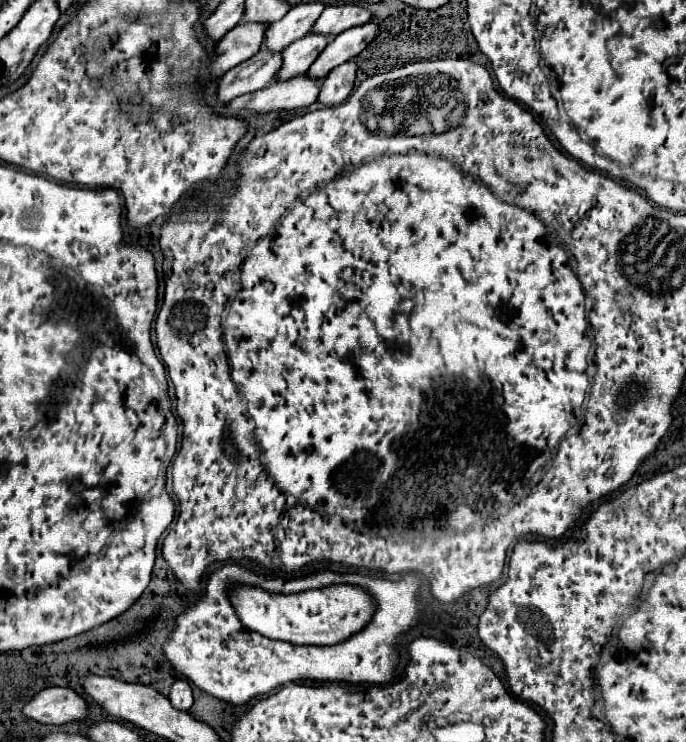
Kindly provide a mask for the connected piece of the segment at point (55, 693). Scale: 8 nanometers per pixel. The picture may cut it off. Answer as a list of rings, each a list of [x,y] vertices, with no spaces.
[[[48,687],[24,707],[24,713],[38,723],[66,725],[86,721],[90,717],[90,707],[70,687]]]

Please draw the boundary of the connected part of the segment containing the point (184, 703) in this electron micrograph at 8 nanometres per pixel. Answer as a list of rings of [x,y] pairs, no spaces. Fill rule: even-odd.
[[[184,679],[176,681],[176,683],[172,685],[172,689],[170,689],[170,695],[168,695],[168,699],[170,699],[172,707],[176,707],[176,709],[182,709],[182,711],[190,711],[192,703],[194,703],[194,699],[192,699],[192,689],[190,689],[190,683],[188,683],[188,681],[184,681]]]

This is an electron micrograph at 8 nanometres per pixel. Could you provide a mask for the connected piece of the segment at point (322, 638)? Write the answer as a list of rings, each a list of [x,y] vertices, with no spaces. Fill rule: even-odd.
[[[232,585],[228,589],[228,599],[248,631],[256,631],[264,637],[286,641],[292,645],[336,645],[362,631],[374,611],[374,597],[358,585],[328,585],[322,589],[310,589],[292,595],[270,593],[260,587]]]

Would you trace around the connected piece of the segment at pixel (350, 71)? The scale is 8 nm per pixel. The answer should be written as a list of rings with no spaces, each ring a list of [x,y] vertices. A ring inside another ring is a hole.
[[[350,59],[338,67],[334,67],[328,77],[322,81],[322,91],[318,101],[324,105],[338,105],[342,103],[354,89],[356,79],[356,61]]]

